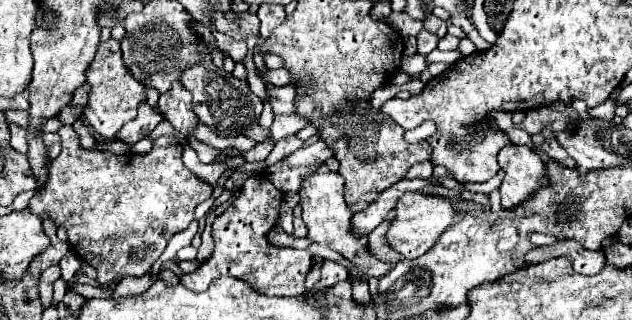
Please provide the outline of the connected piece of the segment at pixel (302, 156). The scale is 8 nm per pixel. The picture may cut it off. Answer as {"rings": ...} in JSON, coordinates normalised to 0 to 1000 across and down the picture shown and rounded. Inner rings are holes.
{"rings":[[[500,441],[491,459],[478,459],[462,484],[443,497],[440,509],[427,516],[424,553],[449,609],[465,609],[478,584],[475,572],[484,559],[484,547],[497,541],[503,516],[513,516],[522,491],[525,472],[516,459],[516,447]]]}

